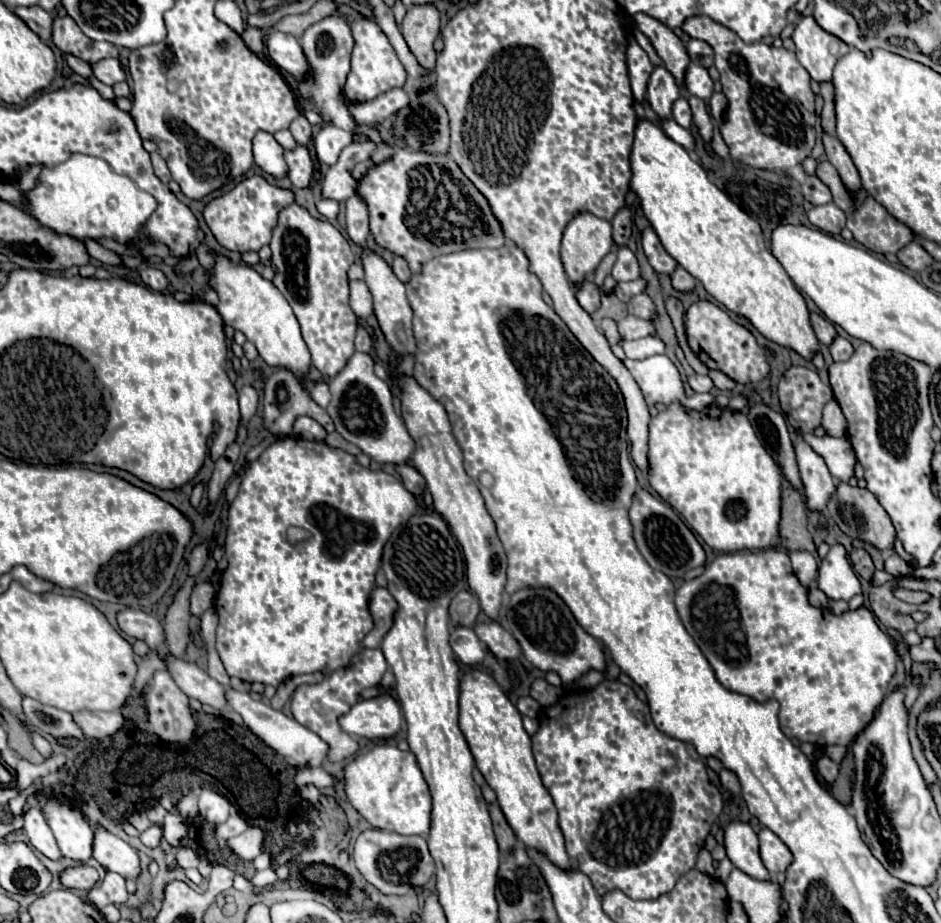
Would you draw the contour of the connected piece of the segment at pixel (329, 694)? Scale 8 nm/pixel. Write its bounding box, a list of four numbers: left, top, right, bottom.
[292,650,388,762]

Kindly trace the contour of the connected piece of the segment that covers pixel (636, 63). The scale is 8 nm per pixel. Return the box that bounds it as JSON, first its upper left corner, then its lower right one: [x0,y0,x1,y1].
[626,38,654,104]

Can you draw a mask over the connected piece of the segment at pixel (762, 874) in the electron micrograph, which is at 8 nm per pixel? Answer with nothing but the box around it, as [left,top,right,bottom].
[724,822,770,880]

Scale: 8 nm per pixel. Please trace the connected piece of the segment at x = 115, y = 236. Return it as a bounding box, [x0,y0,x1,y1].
[22,154,156,244]

